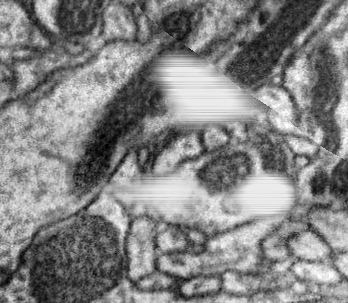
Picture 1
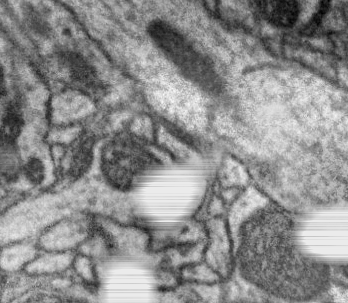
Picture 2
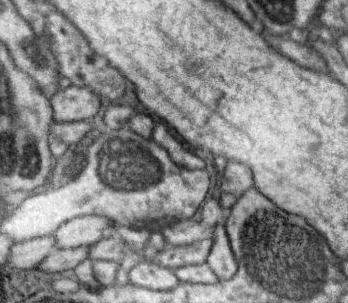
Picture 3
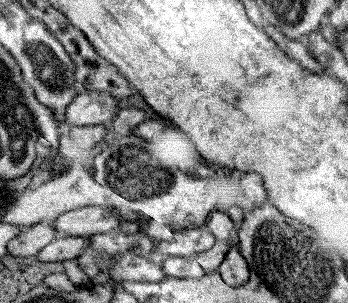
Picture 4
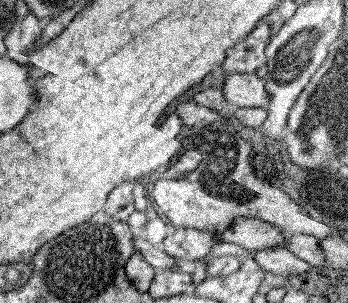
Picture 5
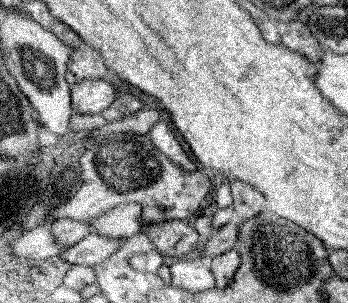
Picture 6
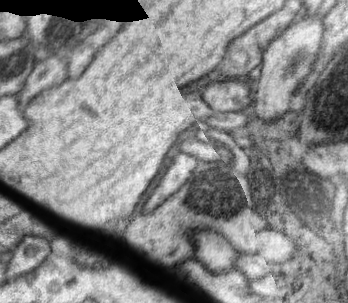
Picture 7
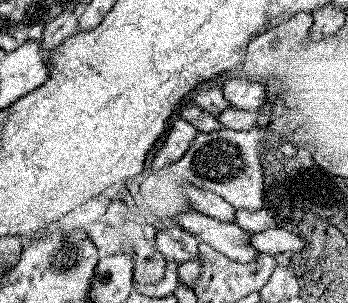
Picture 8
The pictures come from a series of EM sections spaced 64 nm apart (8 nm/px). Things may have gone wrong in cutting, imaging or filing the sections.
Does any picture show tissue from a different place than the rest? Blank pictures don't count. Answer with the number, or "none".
none

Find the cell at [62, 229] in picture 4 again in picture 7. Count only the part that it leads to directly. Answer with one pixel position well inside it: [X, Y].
[211, 250]

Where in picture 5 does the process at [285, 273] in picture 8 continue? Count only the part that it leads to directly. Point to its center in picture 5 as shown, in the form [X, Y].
[271, 281]

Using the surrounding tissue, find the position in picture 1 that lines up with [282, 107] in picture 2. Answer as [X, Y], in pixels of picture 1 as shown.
[75, 114]

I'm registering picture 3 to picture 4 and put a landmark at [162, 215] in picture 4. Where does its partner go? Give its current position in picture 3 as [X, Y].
[151, 208]

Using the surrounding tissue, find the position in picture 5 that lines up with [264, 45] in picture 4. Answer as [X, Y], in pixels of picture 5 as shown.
[79, 29]

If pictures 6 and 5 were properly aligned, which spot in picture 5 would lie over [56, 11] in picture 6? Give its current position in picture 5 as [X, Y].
[276, 2]

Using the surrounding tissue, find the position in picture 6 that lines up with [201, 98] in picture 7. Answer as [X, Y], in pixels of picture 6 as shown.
[122, 96]

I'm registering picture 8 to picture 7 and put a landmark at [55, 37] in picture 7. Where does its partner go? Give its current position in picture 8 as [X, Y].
[60, 1]

